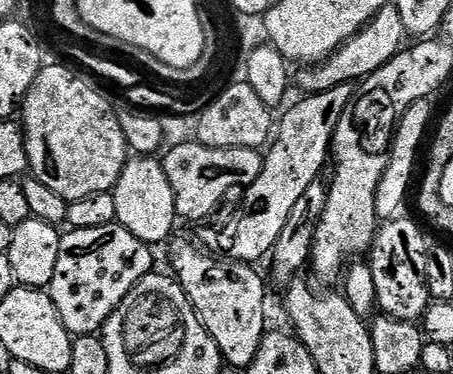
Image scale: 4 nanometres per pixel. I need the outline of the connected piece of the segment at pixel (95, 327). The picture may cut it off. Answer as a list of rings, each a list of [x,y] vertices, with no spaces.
[[[107,224],[106,226],[94,226],[94,230],[78,230],[77,228],[65,231],[60,238],[58,250],[58,262],[54,269],[54,278],[46,291],[52,297],[54,306],[58,306],[58,314],[71,332],[73,337],[90,336],[99,333],[104,324],[110,318],[110,314],[130,294],[130,290],[143,277],[153,271],[153,249],[144,244],[130,230],[126,230],[121,224]]]

